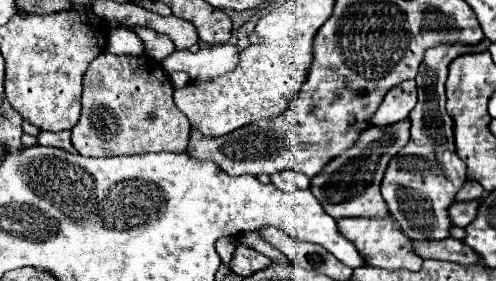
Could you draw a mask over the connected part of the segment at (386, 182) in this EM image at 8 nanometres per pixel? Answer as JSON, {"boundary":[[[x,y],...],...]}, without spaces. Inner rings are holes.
{"boundary":[[[439,45],[427,51],[427,57],[423,59],[423,65],[415,77],[419,103],[409,115],[417,117],[417,133],[413,133],[411,141],[391,159],[383,177],[383,199],[387,201],[393,219],[401,225],[401,231],[409,239],[449,237],[451,221],[447,217],[447,205],[453,203],[455,193],[465,181],[465,165],[455,153],[453,119],[445,111],[445,79],[449,63],[467,49],[469,47],[465,45]]]}

